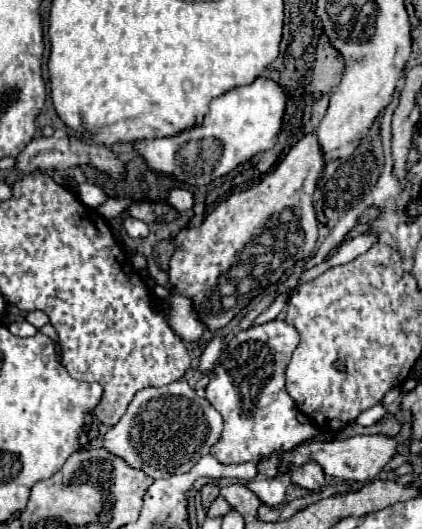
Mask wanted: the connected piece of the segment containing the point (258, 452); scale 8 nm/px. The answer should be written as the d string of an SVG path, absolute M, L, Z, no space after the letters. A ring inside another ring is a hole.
M271 320L267 324L253 326L245 332L235 334L227 342L223 358L213 368L213 376L207 386L207 400L225 420L223 436L219 444L211 448L211 454L219 462L223 464L255 462L261 456L271 456L275 450L291 450L297 444L319 434L319 428L313 422L297 420L297 406L285 390L285 368L297 344L299 344L299 332L283 320ZM251 340L253 340L253 360L249 358Z

